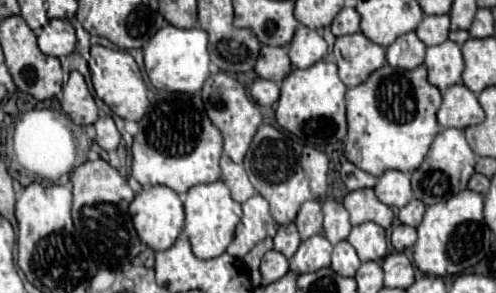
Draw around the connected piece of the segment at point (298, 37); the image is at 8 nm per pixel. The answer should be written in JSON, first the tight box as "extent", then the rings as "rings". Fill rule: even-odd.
{"extent":[288,24,326,68],"rings":[[[298,24],[298,30],[290,42],[288,54],[290,54],[292,66],[308,68],[314,62],[322,60],[322,56],[326,54],[326,42],[316,30],[310,30],[310,28]]]}

